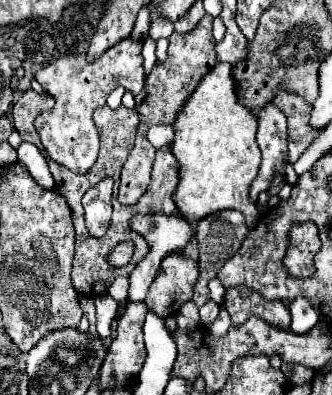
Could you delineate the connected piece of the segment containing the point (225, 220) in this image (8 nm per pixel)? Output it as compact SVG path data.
M219 211L219 213L211 213L207 217L203 217L197 223L197 241L199 241L199 265L201 265L201 275L195 283L195 291L193 291L193 301L197 305L205 305L209 301L209 287L207 283L217 275L217 271L225 265L225 261L229 257L233 257L237 253L237 249L241 247L245 235L247 235L247 225L245 225L245 217L239 211Z

